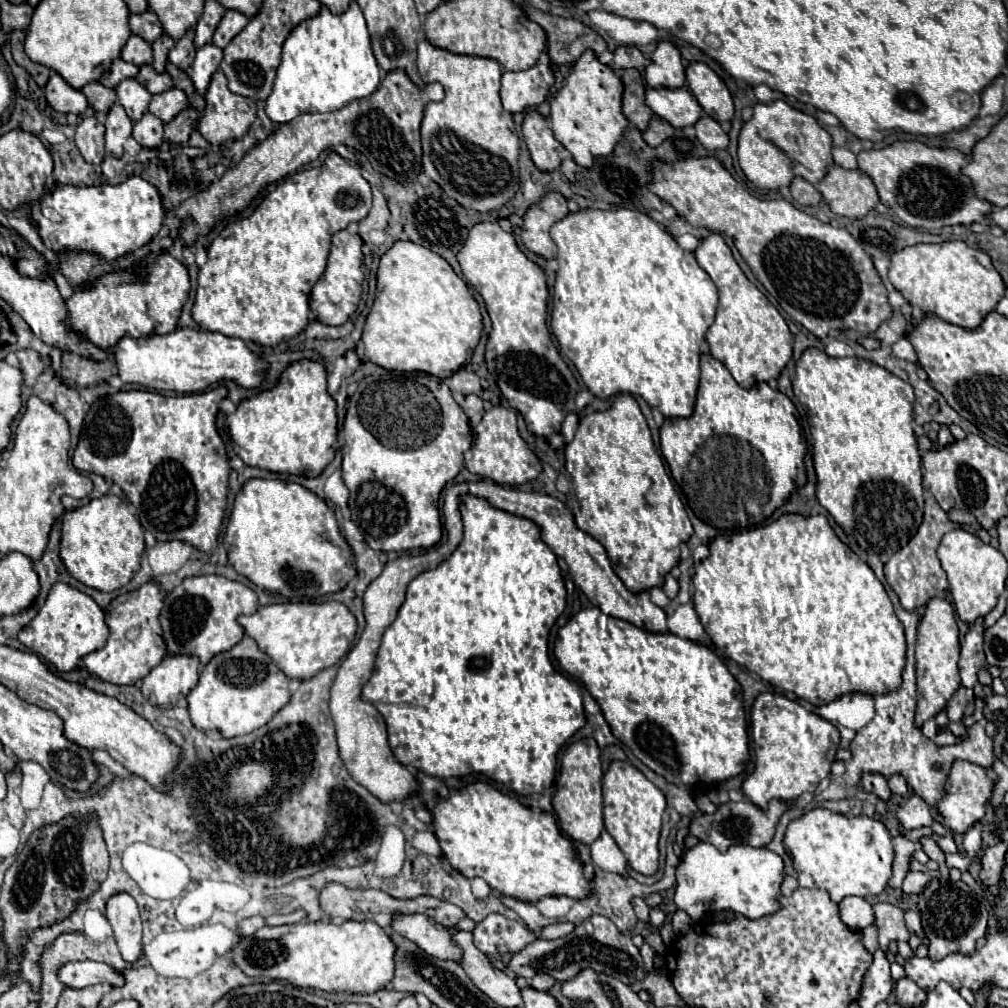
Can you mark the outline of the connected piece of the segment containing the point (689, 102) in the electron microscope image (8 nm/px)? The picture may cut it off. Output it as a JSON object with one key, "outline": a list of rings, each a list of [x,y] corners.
{"outline":[[[647,88],[645,104],[675,128],[693,126],[703,114],[689,88]]]}

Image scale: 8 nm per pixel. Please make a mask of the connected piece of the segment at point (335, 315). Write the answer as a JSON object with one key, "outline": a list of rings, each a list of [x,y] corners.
{"outline":[[[339,230],[331,238],[331,254],[327,260],[327,268],[323,276],[317,280],[317,284],[311,290],[309,306],[317,320],[329,324],[329,326],[341,326],[349,320],[349,316],[357,310],[357,304],[361,300],[361,284],[365,278],[363,272],[363,252],[361,252],[363,240],[359,234],[349,234],[347,230]]]}

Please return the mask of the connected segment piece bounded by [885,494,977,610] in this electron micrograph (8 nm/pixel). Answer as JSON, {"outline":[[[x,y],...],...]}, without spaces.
{"outline":[[[927,494],[925,496],[925,516],[923,516],[923,524],[921,524],[919,532],[909,540],[909,544],[905,548],[895,552],[891,556],[891,560],[885,564],[885,578],[887,578],[889,586],[895,590],[895,594],[899,596],[903,608],[915,610],[919,606],[925,606],[927,600],[933,598],[935,594],[949,590],[947,574],[937,558],[937,546],[939,546],[943,534],[947,534],[949,530],[955,530],[955,528],[963,528],[977,535],[973,526],[969,526],[969,524],[949,522],[947,512],[937,504],[937,500],[931,494]]]}

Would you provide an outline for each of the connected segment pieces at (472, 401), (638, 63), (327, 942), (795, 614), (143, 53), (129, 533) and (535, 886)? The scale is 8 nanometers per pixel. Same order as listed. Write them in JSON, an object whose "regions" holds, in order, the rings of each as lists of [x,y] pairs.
{"regions":[[[[467,394],[467,396],[463,398],[463,402],[461,402],[461,408],[463,408],[465,414],[469,416],[471,426],[477,426],[477,424],[481,422],[485,404],[483,404],[483,400],[481,400],[479,396],[475,396],[475,394]]],[[[617,46],[613,52],[615,58],[611,62],[613,70],[623,70],[623,68],[645,68],[651,60],[643,56],[643,52],[637,46]]],[[[345,920],[341,924],[335,922],[297,922],[283,926],[265,926],[257,930],[253,936],[243,938],[235,948],[237,966],[249,976],[267,976],[273,980],[287,980],[299,988],[313,988],[323,992],[357,992],[357,994],[375,994],[391,984],[395,976],[395,956],[397,944],[391,940],[389,932],[375,922],[357,922]]],[[[785,514],[785,516],[781,516],[779,520],[775,520],[771,524],[759,526],[757,530],[743,530],[743,532],[733,532],[733,534],[727,534],[727,536],[723,536],[723,534],[715,536],[713,542],[709,544],[709,550],[711,550],[709,556],[695,566],[693,604],[695,604],[695,612],[699,614],[699,620],[705,628],[705,632],[709,634],[711,642],[715,644],[715,648],[723,656],[739,662],[741,666],[745,666],[749,672],[757,674],[761,680],[769,682],[771,686],[781,688],[785,692],[793,692],[801,700],[811,702],[813,706],[823,706],[823,704],[831,702],[833,698],[839,698],[839,696],[849,694],[849,692],[861,690],[861,692],[869,692],[869,694],[881,694],[881,692],[895,690],[901,684],[901,672],[903,672],[903,666],[905,666],[903,626],[901,626],[899,618],[895,616],[893,604],[891,604],[883,584],[879,582],[875,572],[871,570],[871,566],[865,564],[847,544],[843,544],[837,538],[837,534],[833,532],[833,528],[829,526],[825,516]]],[[[131,34],[131,38],[127,40],[127,44],[125,44],[123,52],[121,52],[121,58],[123,58],[125,62],[133,62],[135,66],[151,64],[151,60],[153,60],[151,44],[145,42],[141,36]]],[[[105,494],[63,516],[61,558],[67,572],[85,586],[103,592],[119,590],[139,570],[143,552],[145,552],[143,528],[137,516],[131,514],[129,504],[119,496]]],[[[475,780],[465,784],[459,790],[453,790],[447,798],[437,800],[431,810],[433,814],[433,834],[439,840],[443,856],[449,860],[451,868],[463,874],[465,878],[481,876],[493,890],[499,890],[505,896],[533,902],[543,896],[565,894],[569,898],[585,898],[589,880],[583,878],[583,864],[577,862],[577,854],[569,838],[565,838],[551,812],[533,812],[523,806],[519,800],[501,794],[489,782]]]]}

